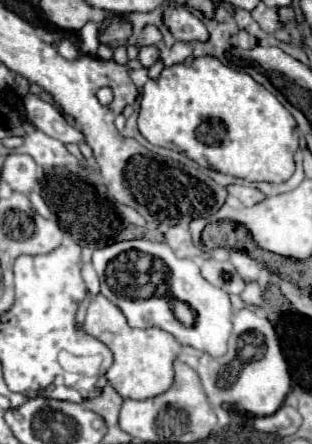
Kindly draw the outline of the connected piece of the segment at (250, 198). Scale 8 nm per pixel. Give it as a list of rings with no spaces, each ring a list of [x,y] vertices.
[[[231,185],[231,187],[227,187],[227,191],[229,191],[231,195],[235,195],[235,197],[239,197],[239,199],[243,201],[243,205],[255,205],[255,203],[259,203],[259,201],[265,199],[265,195],[263,195],[259,189],[255,189],[255,187]]]

